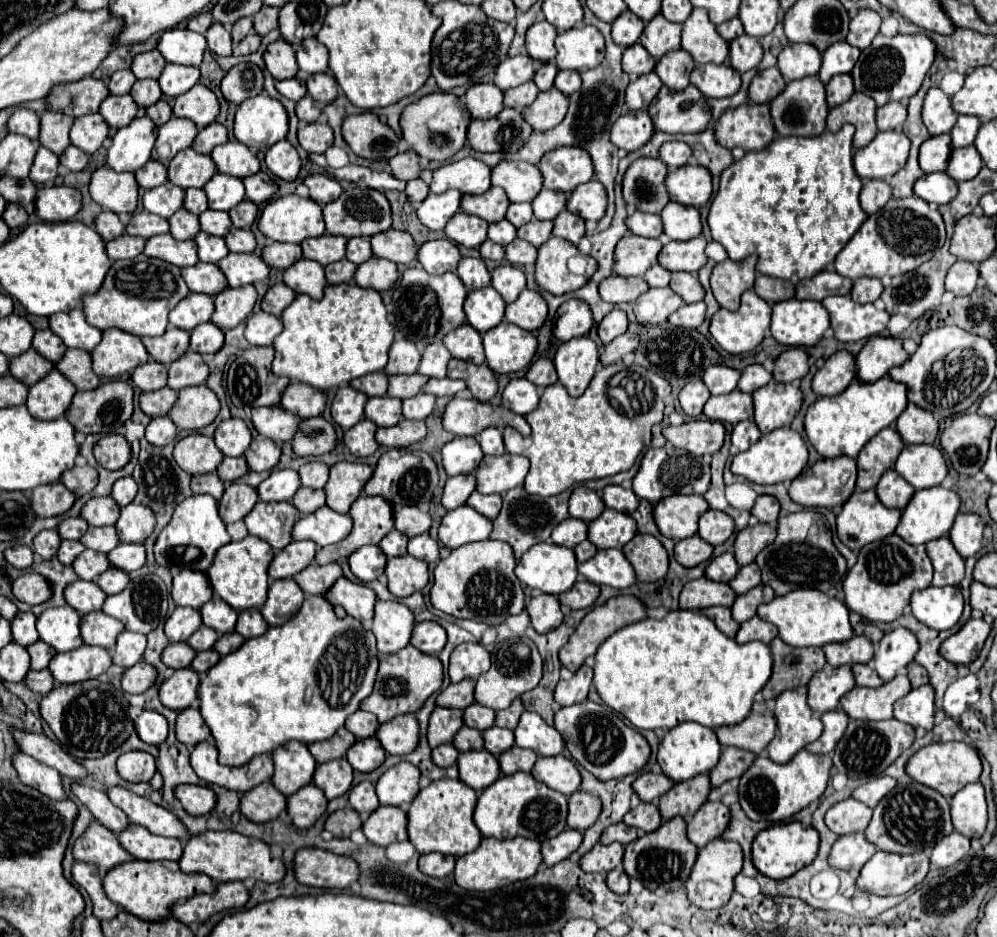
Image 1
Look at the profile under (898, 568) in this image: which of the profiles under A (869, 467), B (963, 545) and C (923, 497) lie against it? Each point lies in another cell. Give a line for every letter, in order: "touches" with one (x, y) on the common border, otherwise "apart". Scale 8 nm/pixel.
A: apart
B: apart
C: touches (906, 541)

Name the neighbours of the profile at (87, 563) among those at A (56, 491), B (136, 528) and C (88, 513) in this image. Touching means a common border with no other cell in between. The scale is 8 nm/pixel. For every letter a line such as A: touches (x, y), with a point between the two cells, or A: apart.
A: apart
B: apart
C: apart

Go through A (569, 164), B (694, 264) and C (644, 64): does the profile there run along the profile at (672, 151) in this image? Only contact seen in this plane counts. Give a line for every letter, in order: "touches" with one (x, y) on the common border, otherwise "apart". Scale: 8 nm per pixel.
A: apart
B: apart
C: apart

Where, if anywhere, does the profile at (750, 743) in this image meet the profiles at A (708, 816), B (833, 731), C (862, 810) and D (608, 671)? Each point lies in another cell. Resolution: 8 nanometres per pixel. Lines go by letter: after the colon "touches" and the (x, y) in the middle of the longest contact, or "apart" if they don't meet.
A: apart
B: apart
C: apart
D: touches (736, 723)

